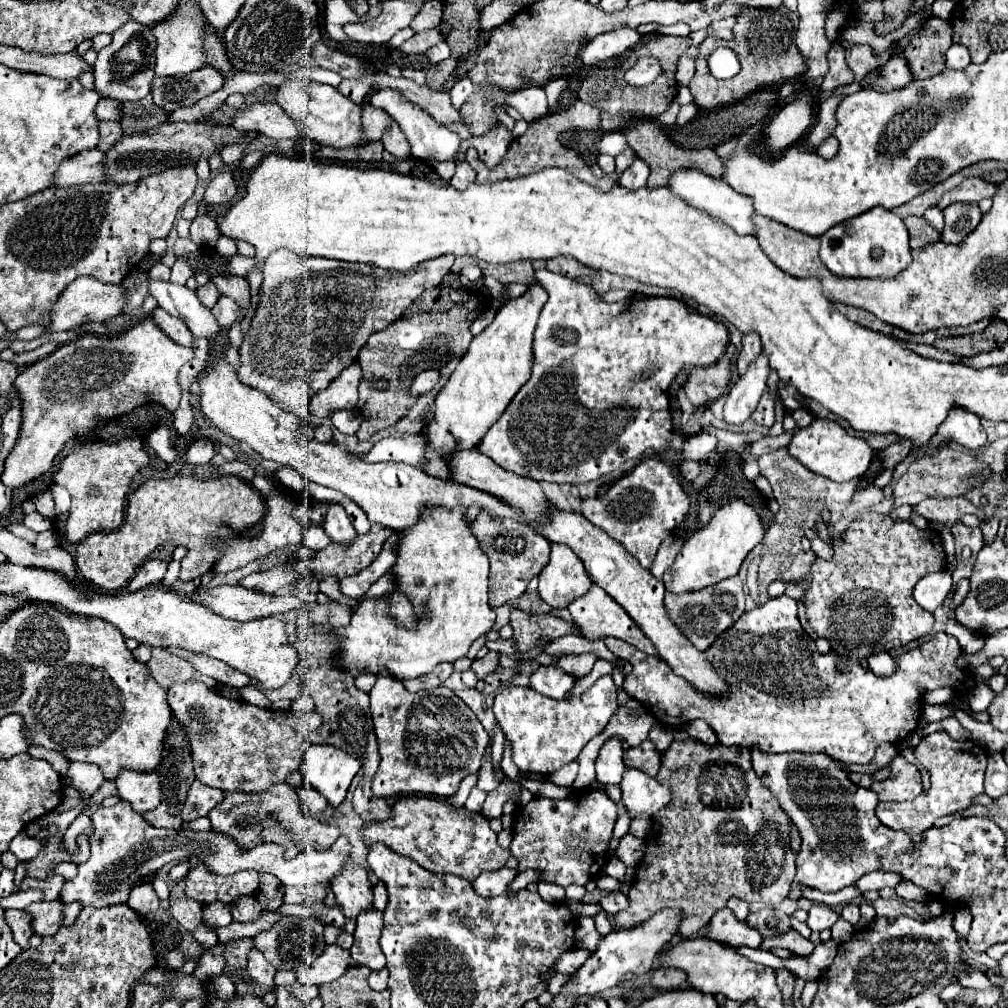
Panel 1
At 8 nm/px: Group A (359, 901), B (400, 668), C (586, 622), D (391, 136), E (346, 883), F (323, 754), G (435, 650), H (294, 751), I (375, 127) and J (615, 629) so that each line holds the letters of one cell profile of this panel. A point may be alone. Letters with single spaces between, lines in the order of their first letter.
A E
B G
C J
D
F
H
I

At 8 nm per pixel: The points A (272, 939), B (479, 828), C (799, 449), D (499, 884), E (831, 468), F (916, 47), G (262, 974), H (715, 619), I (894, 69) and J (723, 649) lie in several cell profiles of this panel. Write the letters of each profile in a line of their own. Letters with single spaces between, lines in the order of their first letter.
A
B
C E
D
F
G
H
I
J

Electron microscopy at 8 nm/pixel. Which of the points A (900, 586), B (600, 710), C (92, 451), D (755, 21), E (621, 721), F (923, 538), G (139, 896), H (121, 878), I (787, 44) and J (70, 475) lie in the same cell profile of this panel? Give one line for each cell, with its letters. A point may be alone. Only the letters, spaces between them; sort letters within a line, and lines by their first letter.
A F
B
C J
D I
E
G
H

